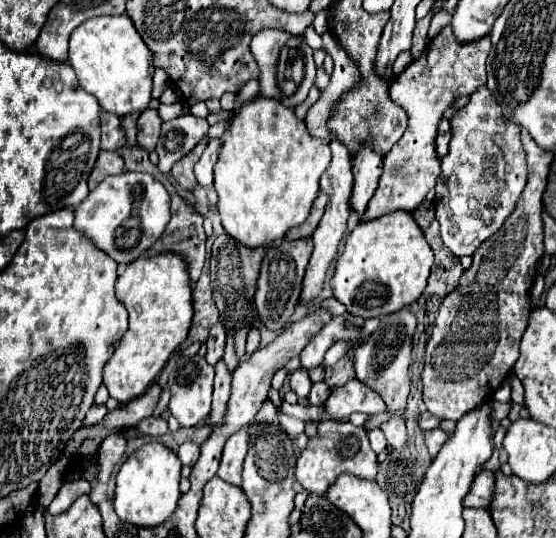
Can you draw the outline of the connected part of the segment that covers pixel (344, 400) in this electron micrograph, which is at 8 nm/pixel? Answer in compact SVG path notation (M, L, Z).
M350 379L346 385L336 387L324 403L326 413L330 417L348 417L352 413L382 413L384 403L376 391L360 383L358 379Z

